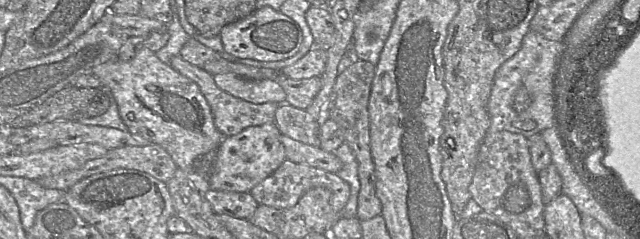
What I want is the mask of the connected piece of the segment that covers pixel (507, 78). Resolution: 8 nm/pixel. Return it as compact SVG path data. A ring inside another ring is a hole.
M530 30L526 33L518 52L505 61L495 73L488 101L488 113L491 122L488 133L507 130L521 134L528 139L541 133L544 129L554 126L552 78L562 47L562 42L548 40L538 32ZM520 86L524 86L528 90L532 101L526 111L517 113L512 107L512 102L513 95ZM528 119L535 122L535 128L532 130L524 131L513 125L514 122Z

